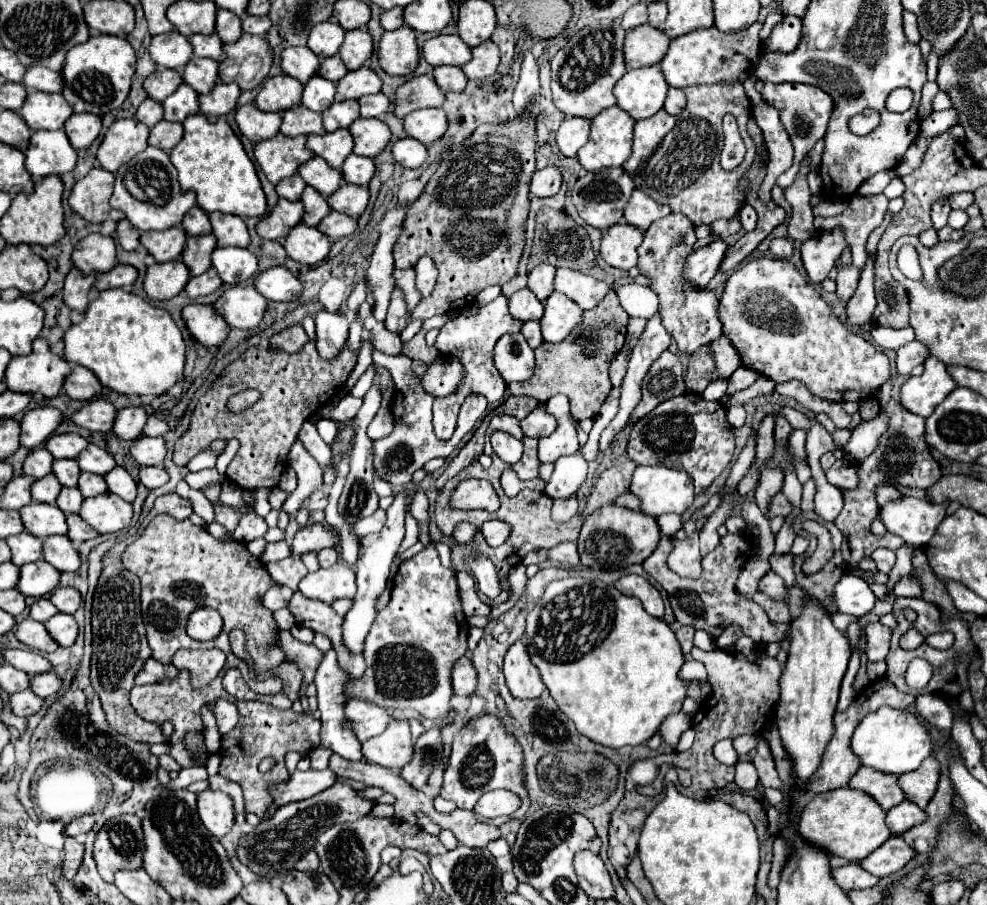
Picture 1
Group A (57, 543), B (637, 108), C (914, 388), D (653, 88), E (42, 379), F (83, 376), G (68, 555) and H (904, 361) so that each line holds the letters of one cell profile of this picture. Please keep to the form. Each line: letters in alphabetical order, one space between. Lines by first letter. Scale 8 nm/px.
A G
B D
C
E
F
H

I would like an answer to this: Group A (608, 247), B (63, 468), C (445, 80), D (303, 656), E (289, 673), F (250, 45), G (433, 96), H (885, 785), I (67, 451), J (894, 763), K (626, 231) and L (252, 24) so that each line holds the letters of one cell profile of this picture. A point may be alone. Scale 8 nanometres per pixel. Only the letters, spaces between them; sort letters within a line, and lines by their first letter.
A K
B
C
D
E
F
G
H
I
J
L

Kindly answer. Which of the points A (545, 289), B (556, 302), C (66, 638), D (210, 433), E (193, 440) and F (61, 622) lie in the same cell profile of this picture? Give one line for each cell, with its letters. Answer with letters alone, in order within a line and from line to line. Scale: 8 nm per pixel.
A
B
C F
D E

